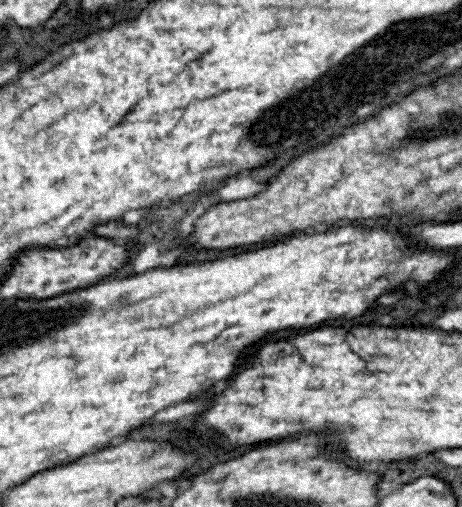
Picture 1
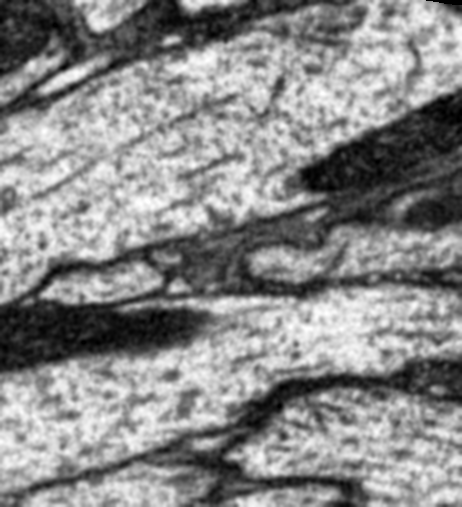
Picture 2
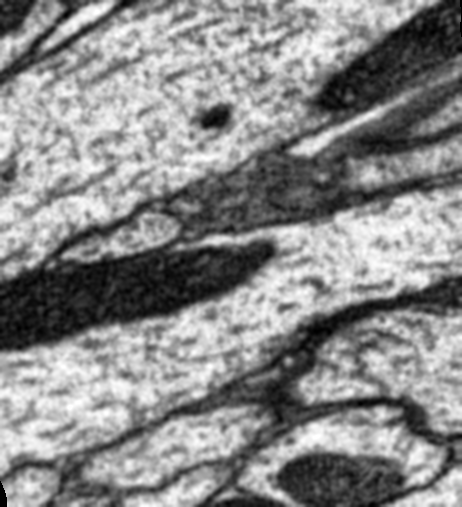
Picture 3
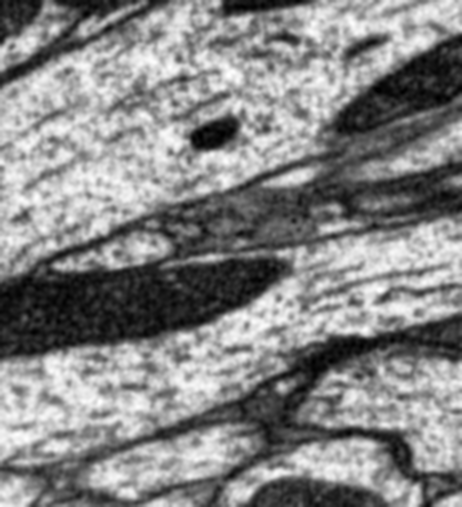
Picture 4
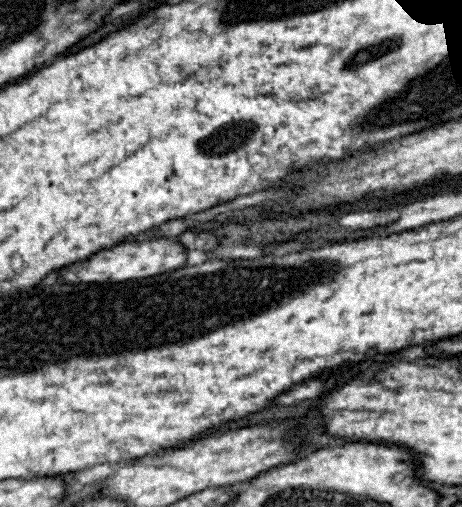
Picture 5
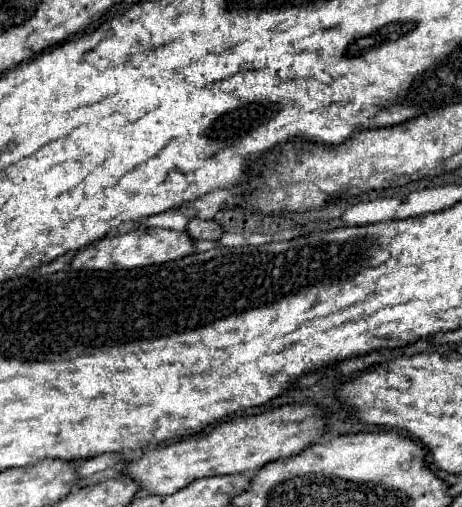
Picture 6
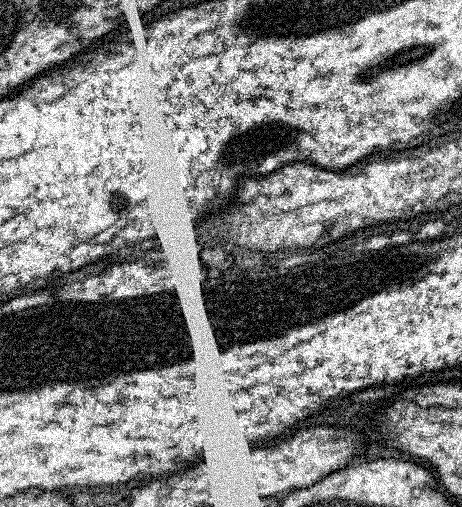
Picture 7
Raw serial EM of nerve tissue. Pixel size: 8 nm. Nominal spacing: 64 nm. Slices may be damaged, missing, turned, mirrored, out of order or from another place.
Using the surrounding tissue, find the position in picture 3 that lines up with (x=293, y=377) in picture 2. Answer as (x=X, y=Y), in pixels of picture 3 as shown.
(x=317, y=306)

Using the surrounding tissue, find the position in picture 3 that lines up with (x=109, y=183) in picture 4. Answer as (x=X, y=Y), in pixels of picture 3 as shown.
(x=121, y=167)

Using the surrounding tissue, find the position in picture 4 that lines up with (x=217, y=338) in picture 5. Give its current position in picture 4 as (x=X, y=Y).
(x=216, y=327)

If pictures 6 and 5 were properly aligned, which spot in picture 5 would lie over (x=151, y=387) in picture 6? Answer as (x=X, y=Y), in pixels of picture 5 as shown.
(x=152, y=398)

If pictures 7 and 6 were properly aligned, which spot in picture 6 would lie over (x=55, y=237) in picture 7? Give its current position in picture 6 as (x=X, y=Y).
(x=69, y=205)

